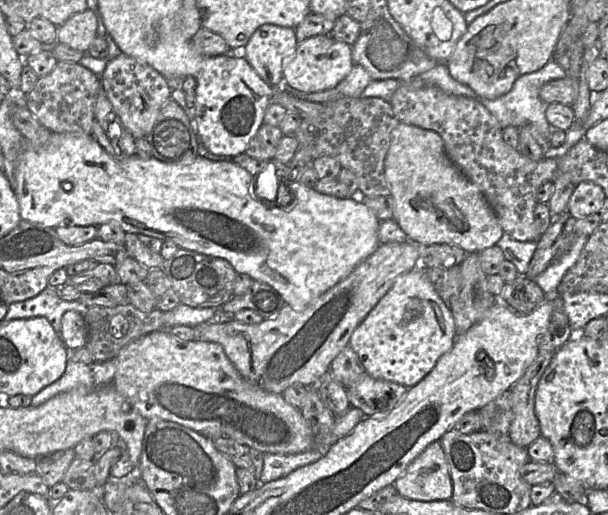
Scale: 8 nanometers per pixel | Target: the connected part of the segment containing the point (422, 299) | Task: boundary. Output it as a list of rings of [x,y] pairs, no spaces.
[[[418,266],[395,280],[388,292],[354,330],[348,345],[357,354],[368,375],[410,388],[434,368],[439,358],[452,348],[456,337],[455,320],[450,308],[436,292],[425,269]]]

